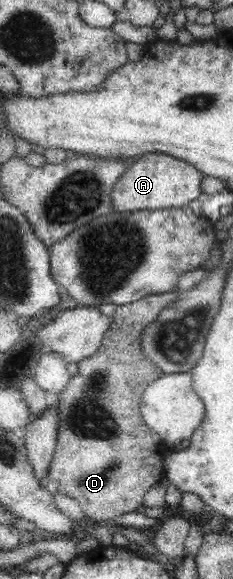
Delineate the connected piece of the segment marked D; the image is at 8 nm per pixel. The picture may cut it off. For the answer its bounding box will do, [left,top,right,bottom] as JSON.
[46,290,178,524]

